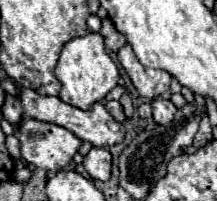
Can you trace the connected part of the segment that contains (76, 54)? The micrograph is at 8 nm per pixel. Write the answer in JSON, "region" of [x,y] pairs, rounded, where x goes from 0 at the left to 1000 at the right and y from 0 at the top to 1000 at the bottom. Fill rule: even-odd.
{"region":[[[406,164],[387,184],[350,184],[313,204],[276,264],[249,363],[286,413],[267,483],[295,512],[341,522],[359,542],[415,542],[433,512],[470,502],[516,433],[544,423],[544,333],[488,264],[479,194],[461,164]]]}

